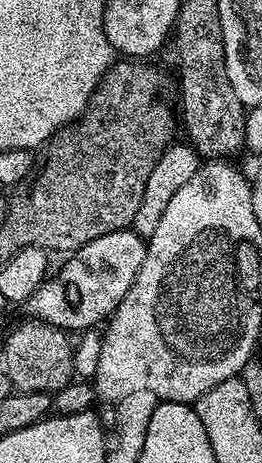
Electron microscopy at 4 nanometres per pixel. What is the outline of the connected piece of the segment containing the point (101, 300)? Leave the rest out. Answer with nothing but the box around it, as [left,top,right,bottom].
[27,228,146,334]

